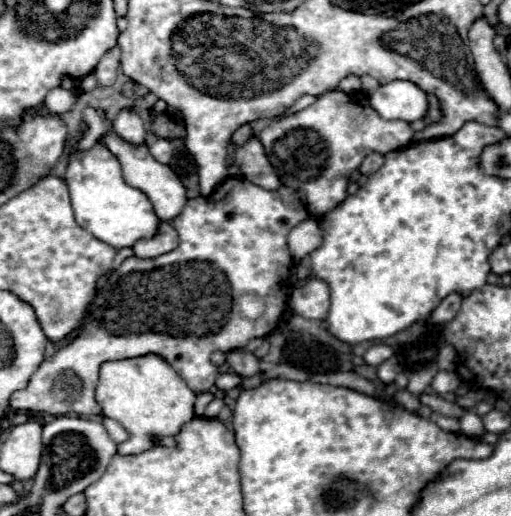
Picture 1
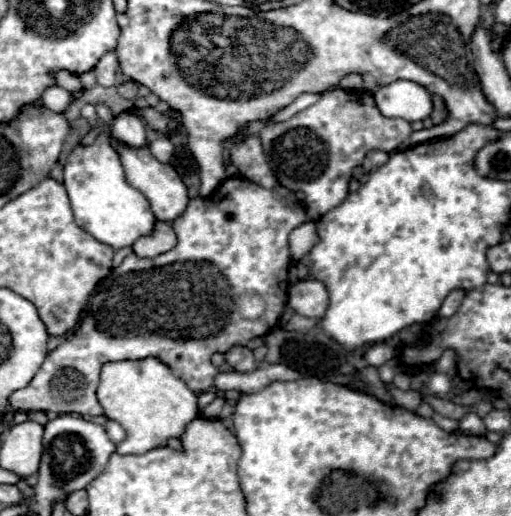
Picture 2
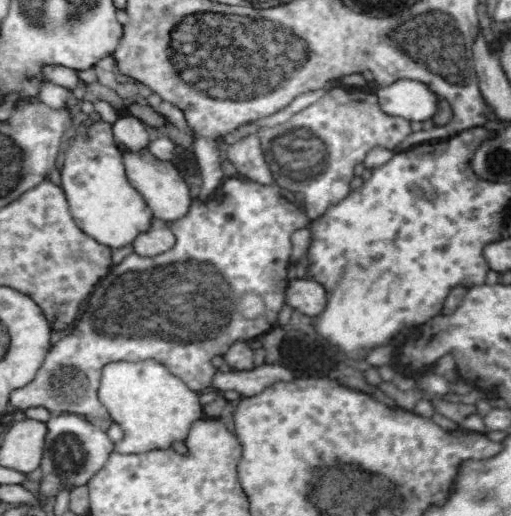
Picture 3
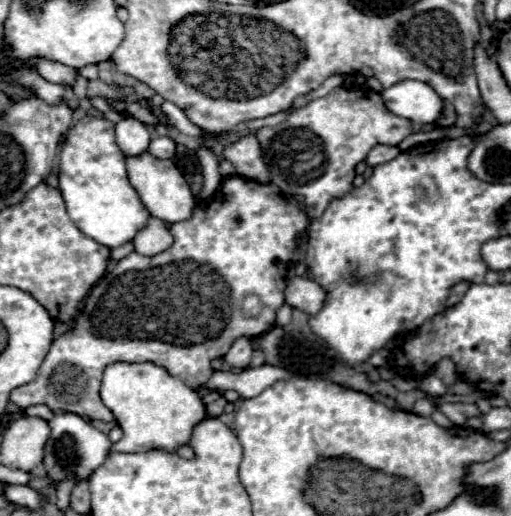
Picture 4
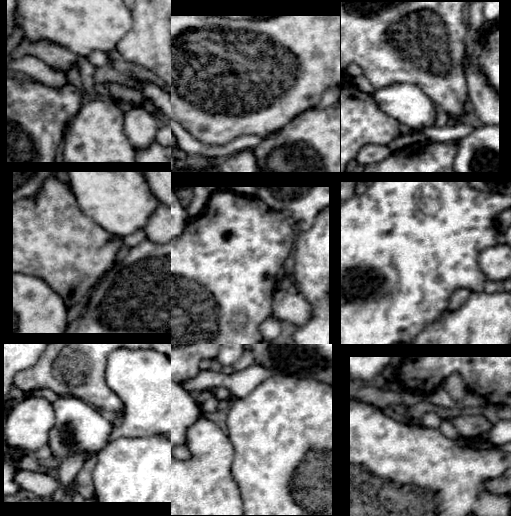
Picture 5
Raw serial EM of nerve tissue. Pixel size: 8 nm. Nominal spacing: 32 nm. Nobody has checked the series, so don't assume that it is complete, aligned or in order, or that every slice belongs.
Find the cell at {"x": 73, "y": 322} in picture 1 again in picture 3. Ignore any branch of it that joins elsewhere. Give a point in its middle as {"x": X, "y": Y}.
{"x": 33, "y": 246}

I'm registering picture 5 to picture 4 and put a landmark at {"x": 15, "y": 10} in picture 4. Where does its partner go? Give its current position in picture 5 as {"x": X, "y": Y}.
{"x": 22, "y": 0}

